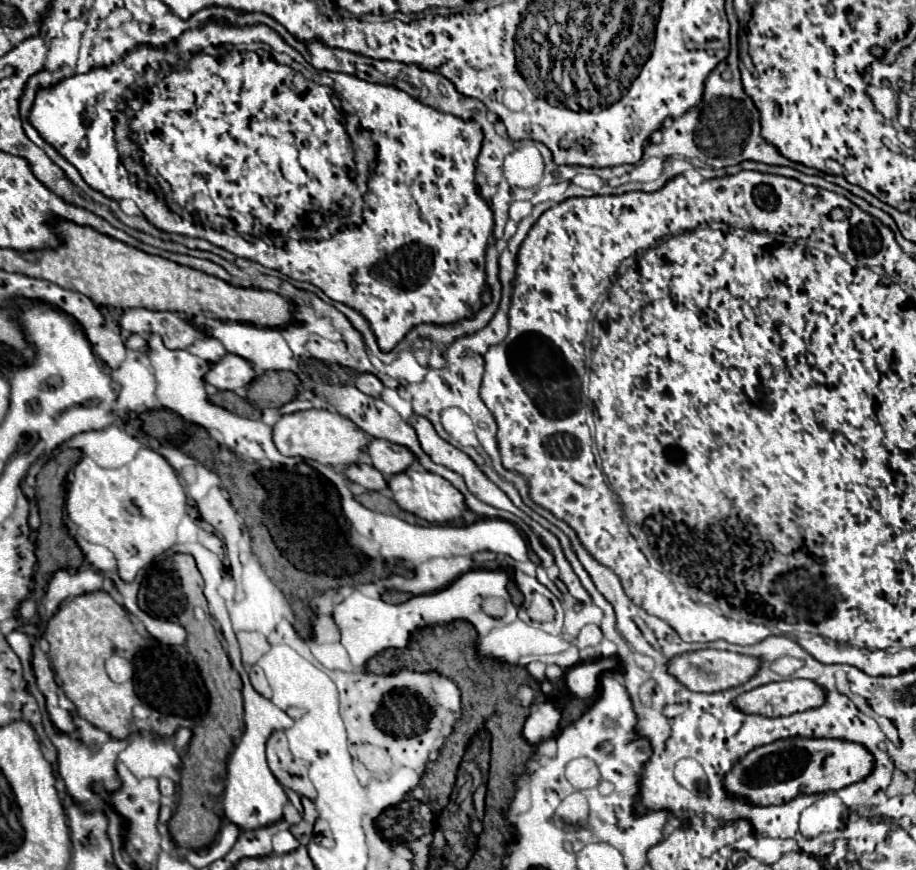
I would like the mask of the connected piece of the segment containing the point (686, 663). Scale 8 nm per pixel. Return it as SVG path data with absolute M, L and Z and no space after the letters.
M718 649L692 651L692 653L684 653L682 657L676 657L674 661L670 661L670 673L682 685L686 685L690 691L704 691L704 693L718 693L730 687L744 685L758 673L760 667L762 667L762 661L756 657L730 653L730 651L718 651Z

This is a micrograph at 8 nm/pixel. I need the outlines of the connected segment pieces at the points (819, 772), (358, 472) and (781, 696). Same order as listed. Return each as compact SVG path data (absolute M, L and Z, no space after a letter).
M790 737L750 751L732 767L724 785L730 795L744 797L754 805L782 805L802 793L840 791L842 787L866 779L872 771L874 755L860 743Z
M356 463L356 465L350 465L346 471L346 477L370 491L382 491L382 489L388 489L388 479L374 467L374 465L366 465L366 463Z
M786 679L742 693L736 701L744 713L782 717L824 705L826 689L810 679Z

